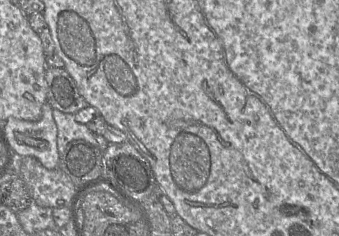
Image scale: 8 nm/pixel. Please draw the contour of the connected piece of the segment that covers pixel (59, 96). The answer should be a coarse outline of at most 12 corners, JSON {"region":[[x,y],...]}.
{"region":[[47,67],[47,102],[75,114],[89,105],[65,68]]}

